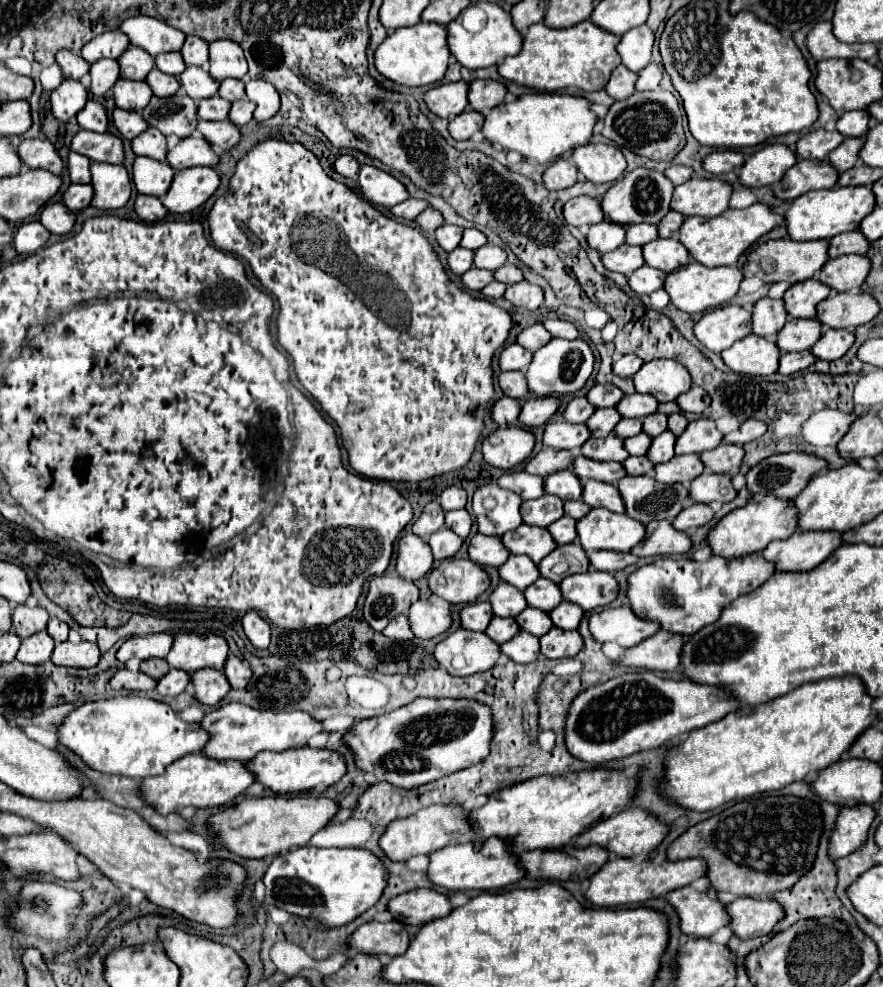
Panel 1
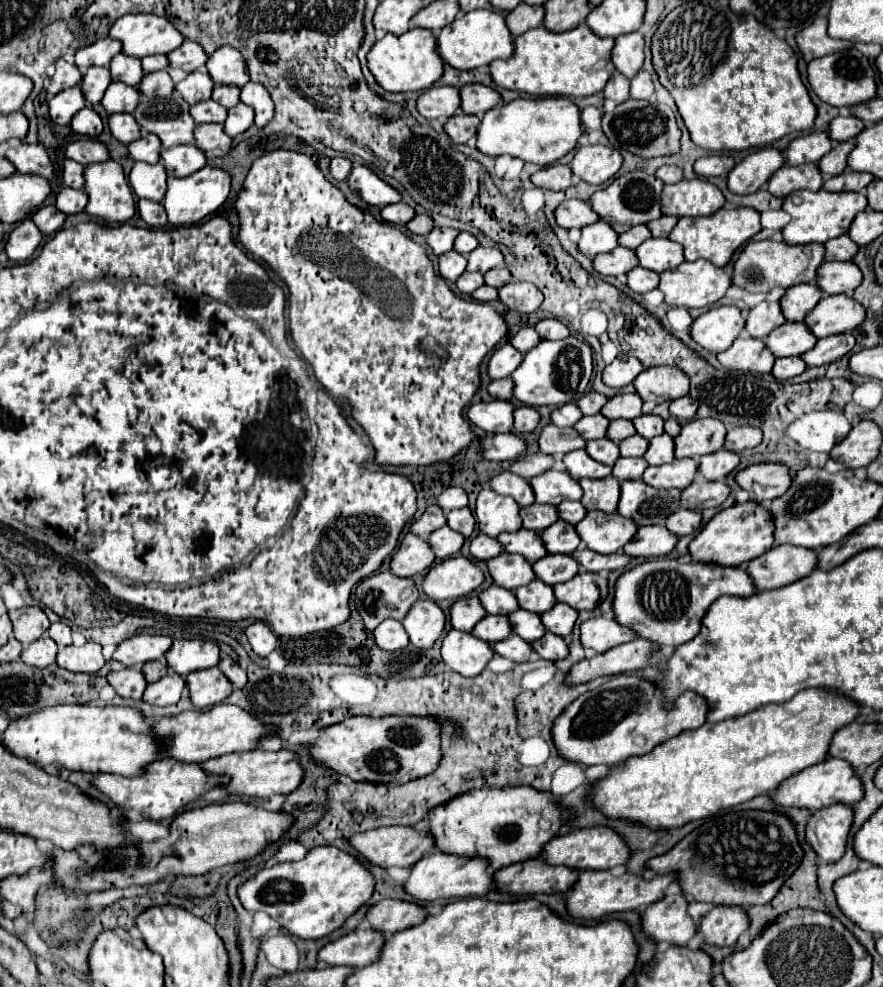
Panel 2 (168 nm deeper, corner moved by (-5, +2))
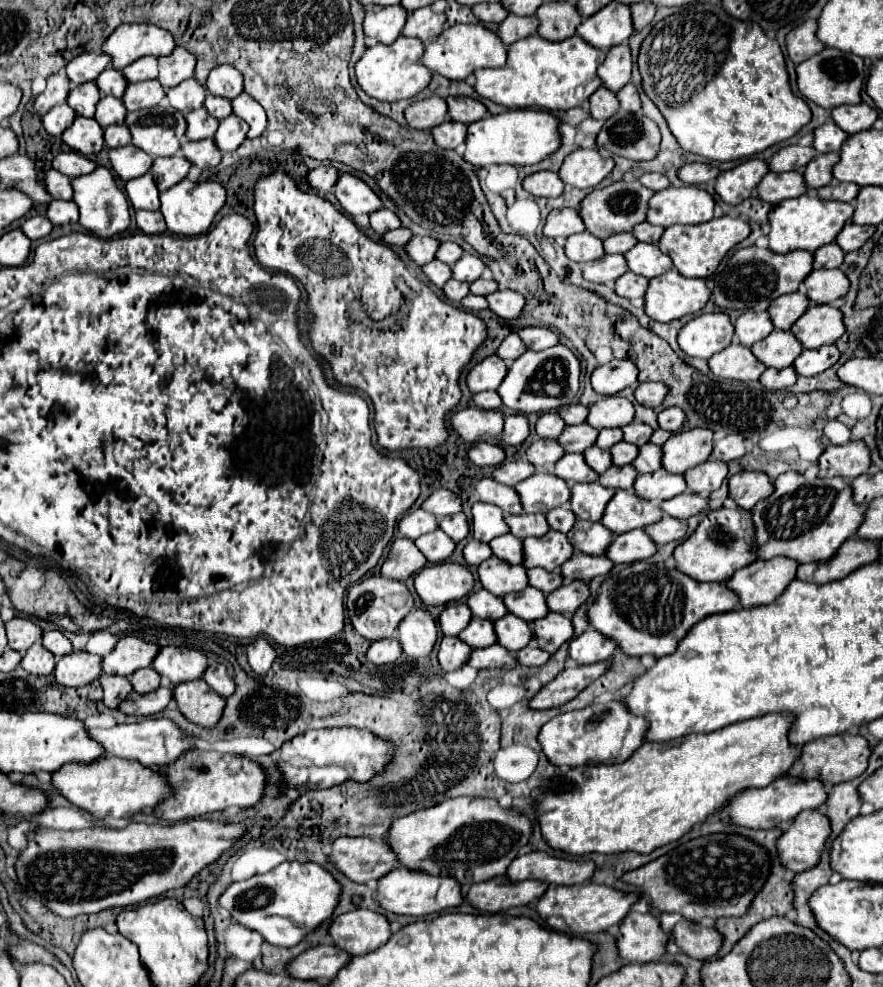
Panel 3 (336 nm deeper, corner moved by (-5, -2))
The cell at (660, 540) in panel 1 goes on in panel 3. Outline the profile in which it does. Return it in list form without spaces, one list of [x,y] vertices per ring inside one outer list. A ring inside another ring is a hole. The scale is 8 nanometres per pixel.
[[[637,528],[637,532],[625,532],[621,536],[615,536],[605,556],[609,556],[615,564],[623,564],[623,562],[631,564],[637,560],[651,558],[655,552],[657,552],[657,546],[647,536],[647,532]]]

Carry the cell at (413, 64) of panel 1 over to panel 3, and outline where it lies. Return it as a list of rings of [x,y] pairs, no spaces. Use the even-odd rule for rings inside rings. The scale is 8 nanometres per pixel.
[[[399,36],[389,46],[387,44],[375,44],[375,46],[367,48],[365,54],[361,56],[361,60],[355,64],[355,76],[357,76],[359,86],[371,98],[377,98],[381,102],[397,102],[403,98],[417,96],[421,90],[425,90],[429,86],[429,80],[433,78],[429,68],[425,68],[421,64],[423,50],[425,50],[425,46],[421,40],[405,38],[405,36]]]

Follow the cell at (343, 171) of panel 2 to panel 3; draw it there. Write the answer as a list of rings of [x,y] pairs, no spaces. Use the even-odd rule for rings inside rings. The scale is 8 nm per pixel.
[[[319,166],[315,170],[309,172],[309,184],[319,190],[319,192],[329,192],[333,188],[333,184],[337,184],[337,176],[339,170],[333,166]]]

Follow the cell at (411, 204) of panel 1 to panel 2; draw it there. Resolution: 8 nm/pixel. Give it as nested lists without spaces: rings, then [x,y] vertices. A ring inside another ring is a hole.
[[[397,202],[381,208],[381,220],[393,226],[405,226],[413,216],[415,216],[415,210],[409,208],[405,202]]]

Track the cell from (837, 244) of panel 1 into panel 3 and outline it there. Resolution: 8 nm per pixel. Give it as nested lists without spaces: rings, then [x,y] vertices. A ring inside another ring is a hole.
[[[833,242],[833,244],[821,246],[813,256],[815,256],[815,262],[813,262],[815,270],[819,270],[819,268],[839,268],[843,264],[845,252],[841,248],[837,248],[837,242]]]

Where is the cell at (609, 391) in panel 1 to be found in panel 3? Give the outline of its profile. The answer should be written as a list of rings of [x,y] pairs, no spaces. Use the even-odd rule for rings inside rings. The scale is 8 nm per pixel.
[[[571,404],[559,410],[559,414],[567,424],[583,424],[585,416],[589,416],[587,412],[589,412],[589,406],[583,406],[583,404]]]

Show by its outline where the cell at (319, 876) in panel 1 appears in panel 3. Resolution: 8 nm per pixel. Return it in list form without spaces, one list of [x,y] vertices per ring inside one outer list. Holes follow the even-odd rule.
[[[293,860],[265,874],[233,882],[219,898],[219,906],[231,912],[233,922],[257,930],[269,944],[291,948],[331,918],[341,900],[341,892],[341,884],[323,866],[317,862],[301,864]]]

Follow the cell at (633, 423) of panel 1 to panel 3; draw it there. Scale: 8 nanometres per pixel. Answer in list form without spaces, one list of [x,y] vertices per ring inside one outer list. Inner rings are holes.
[[[607,428],[607,430],[601,430],[599,432],[599,438],[597,438],[597,446],[599,448],[611,448],[613,444],[617,444],[617,442],[621,442],[623,440],[623,432],[621,432],[621,428]]]

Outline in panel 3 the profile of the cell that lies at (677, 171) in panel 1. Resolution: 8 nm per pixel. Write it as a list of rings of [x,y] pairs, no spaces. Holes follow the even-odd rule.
[[[653,172],[653,174],[643,174],[641,178],[641,184],[651,188],[651,190],[663,190],[663,188],[669,188],[669,178],[667,176],[661,176],[659,172]]]

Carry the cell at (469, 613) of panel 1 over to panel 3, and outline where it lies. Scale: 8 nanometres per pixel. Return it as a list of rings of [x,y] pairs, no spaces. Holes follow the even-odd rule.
[[[455,602],[441,612],[439,616],[441,630],[445,636],[457,636],[469,624],[471,618],[473,614],[469,612],[469,606],[465,602]]]

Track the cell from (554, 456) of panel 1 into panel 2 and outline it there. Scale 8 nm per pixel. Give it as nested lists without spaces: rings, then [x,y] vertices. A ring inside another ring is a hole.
[[[543,452],[531,454],[531,456],[521,456],[515,462],[511,462],[509,472],[521,476],[521,478],[533,478],[553,466],[553,456],[545,456]]]

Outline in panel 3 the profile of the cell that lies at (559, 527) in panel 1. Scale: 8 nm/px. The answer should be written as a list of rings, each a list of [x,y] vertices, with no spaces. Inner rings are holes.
[[[549,530],[541,538],[525,538],[523,552],[525,552],[523,562],[525,568],[541,566],[551,572],[555,568],[561,568],[561,564],[569,560],[569,556],[573,554],[573,546],[569,544],[565,534]]]

